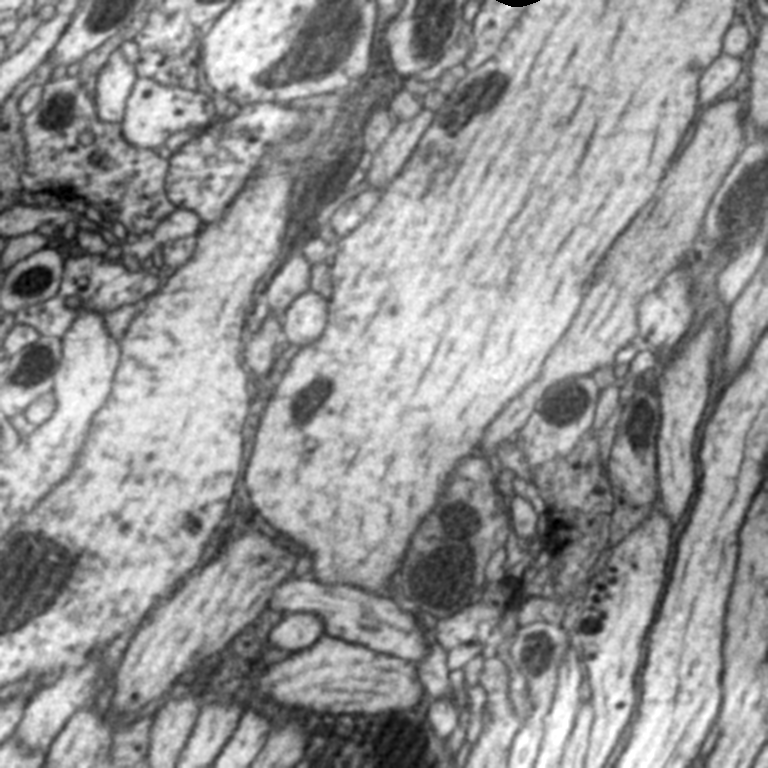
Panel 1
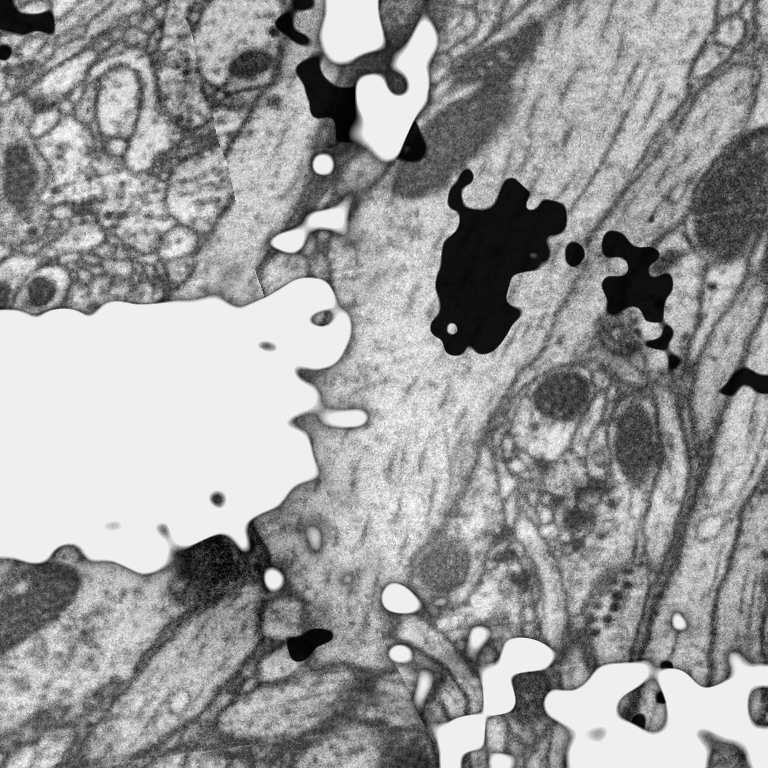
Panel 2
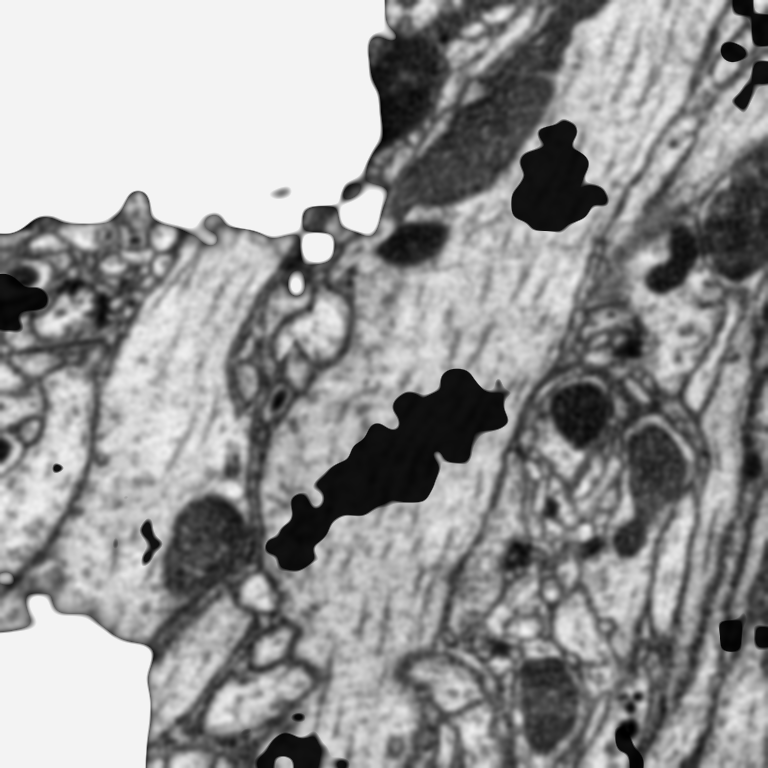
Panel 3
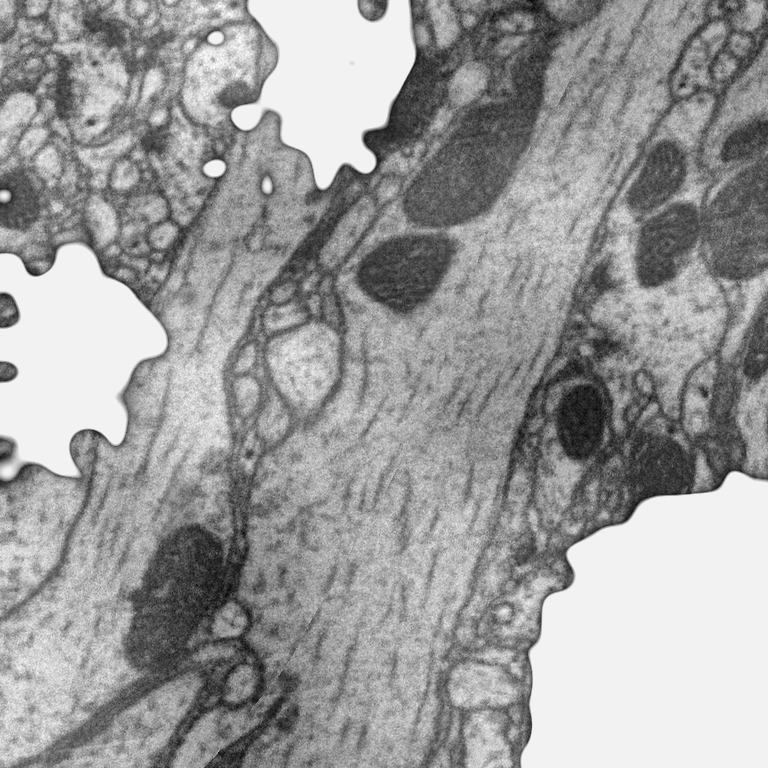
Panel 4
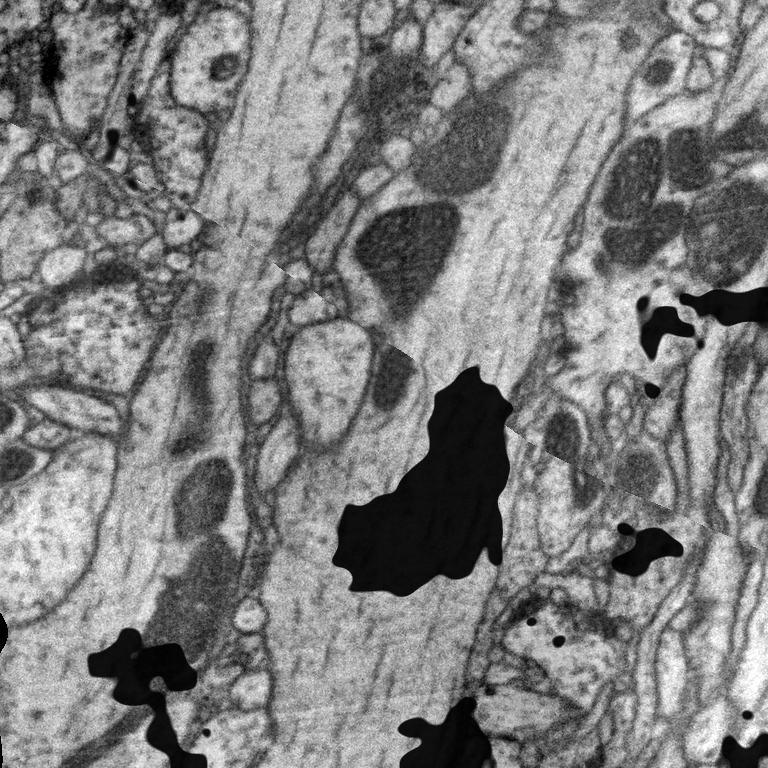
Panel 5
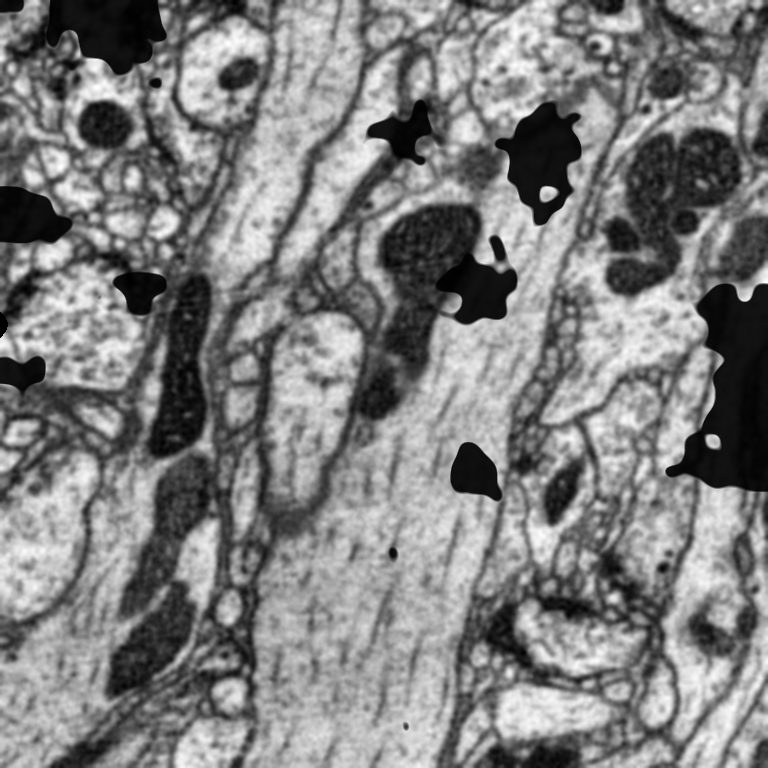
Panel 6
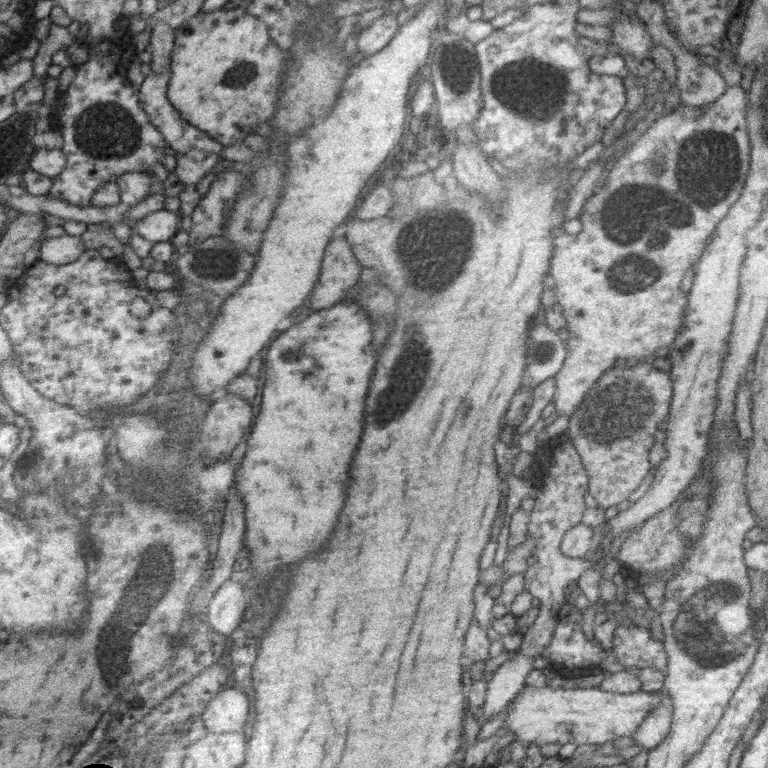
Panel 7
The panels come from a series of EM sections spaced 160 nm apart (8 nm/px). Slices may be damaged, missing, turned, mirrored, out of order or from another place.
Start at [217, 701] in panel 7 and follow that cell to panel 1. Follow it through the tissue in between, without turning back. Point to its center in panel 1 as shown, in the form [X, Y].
[301, 630]

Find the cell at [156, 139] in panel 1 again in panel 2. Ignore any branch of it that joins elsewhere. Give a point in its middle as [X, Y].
[156, 133]

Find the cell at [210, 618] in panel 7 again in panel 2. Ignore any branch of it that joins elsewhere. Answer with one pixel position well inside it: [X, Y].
[282, 619]

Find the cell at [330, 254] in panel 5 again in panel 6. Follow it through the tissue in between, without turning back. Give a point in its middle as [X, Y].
[338, 267]

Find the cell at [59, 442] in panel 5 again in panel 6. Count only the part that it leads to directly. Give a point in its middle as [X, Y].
[20, 432]

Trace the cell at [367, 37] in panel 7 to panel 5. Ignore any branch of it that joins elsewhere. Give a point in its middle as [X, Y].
[378, 15]

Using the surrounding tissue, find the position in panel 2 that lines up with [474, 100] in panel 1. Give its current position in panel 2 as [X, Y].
[468, 83]

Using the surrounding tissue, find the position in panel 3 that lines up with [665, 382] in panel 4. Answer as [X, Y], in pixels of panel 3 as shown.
[666, 386]

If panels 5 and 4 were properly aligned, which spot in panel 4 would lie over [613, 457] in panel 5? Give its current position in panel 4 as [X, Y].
[635, 450]

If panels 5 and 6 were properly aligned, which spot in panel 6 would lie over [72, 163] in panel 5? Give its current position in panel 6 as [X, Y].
[58, 155]

